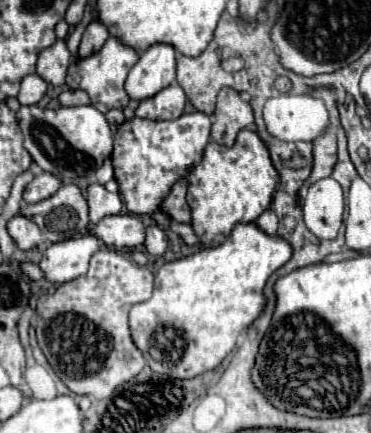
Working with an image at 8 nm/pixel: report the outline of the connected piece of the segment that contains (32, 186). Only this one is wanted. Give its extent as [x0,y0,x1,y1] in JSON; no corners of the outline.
[23,173,61,203]

